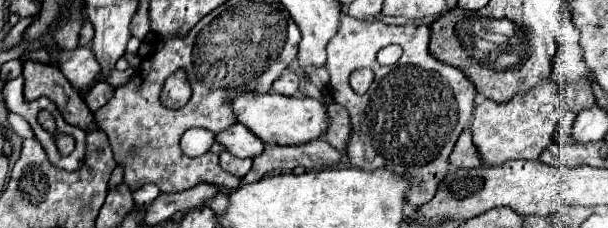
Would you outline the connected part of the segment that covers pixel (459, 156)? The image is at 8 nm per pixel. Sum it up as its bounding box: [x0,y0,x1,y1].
[449,128,483,168]

